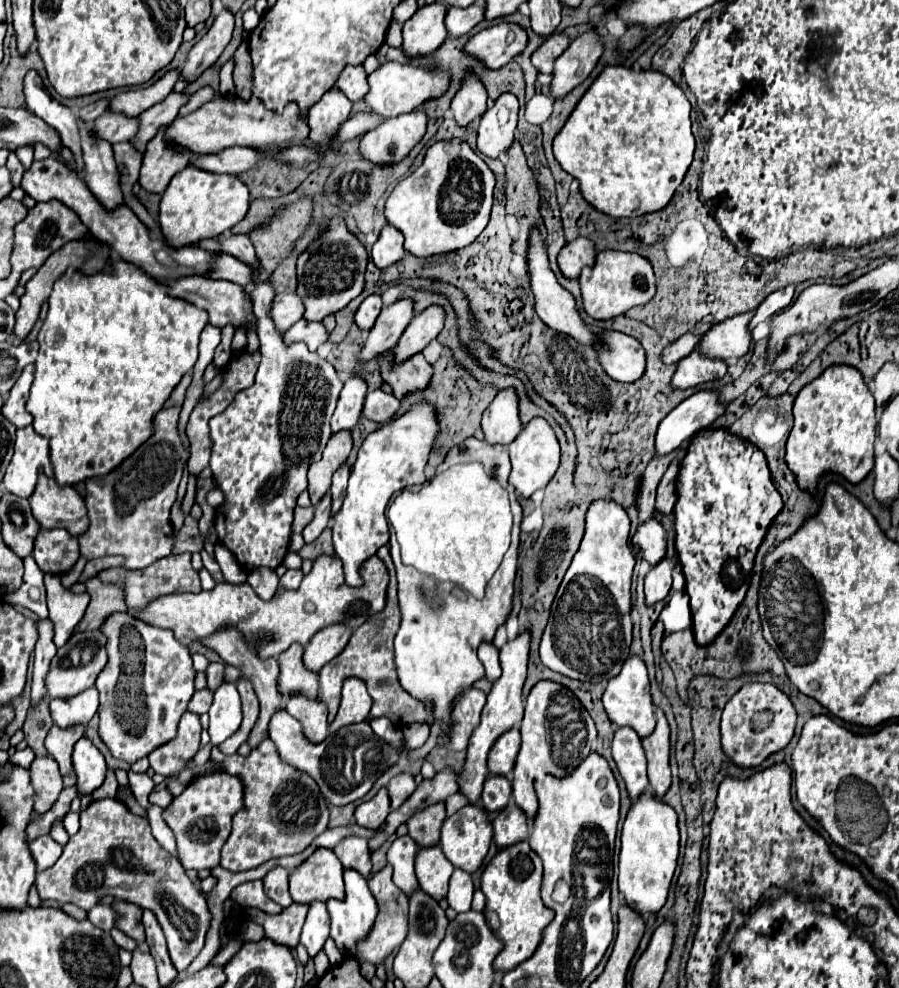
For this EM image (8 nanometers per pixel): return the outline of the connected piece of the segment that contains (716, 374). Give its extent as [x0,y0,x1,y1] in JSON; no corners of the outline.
[671,352,727,388]

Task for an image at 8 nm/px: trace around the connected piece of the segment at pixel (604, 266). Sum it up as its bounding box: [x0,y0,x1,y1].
[581,250,655,320]

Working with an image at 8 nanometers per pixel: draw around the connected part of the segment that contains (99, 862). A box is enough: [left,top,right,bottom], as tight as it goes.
[35,798,211,972]

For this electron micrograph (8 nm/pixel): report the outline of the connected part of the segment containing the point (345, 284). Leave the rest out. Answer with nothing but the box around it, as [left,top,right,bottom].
[297,216,367,320]

